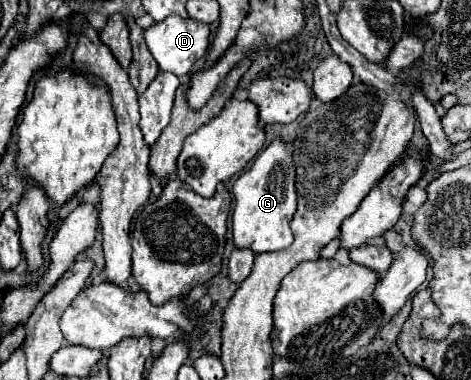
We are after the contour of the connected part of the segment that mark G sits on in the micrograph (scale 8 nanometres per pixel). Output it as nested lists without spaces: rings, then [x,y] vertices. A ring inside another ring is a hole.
[[[277,137],[267,149],[263,149],[253,165],[235,181],[233,195],[235,195],[235,211],[233,211],[233,241],[235,247],[247,247],[255,253],[265,251],[281,251],[291,247],[293,243],[293,231],[291,231],[291,219],[297,211],[297,193],[295,193],[295,165],[293,165],[293,151],[289,151],[289,143]]]

